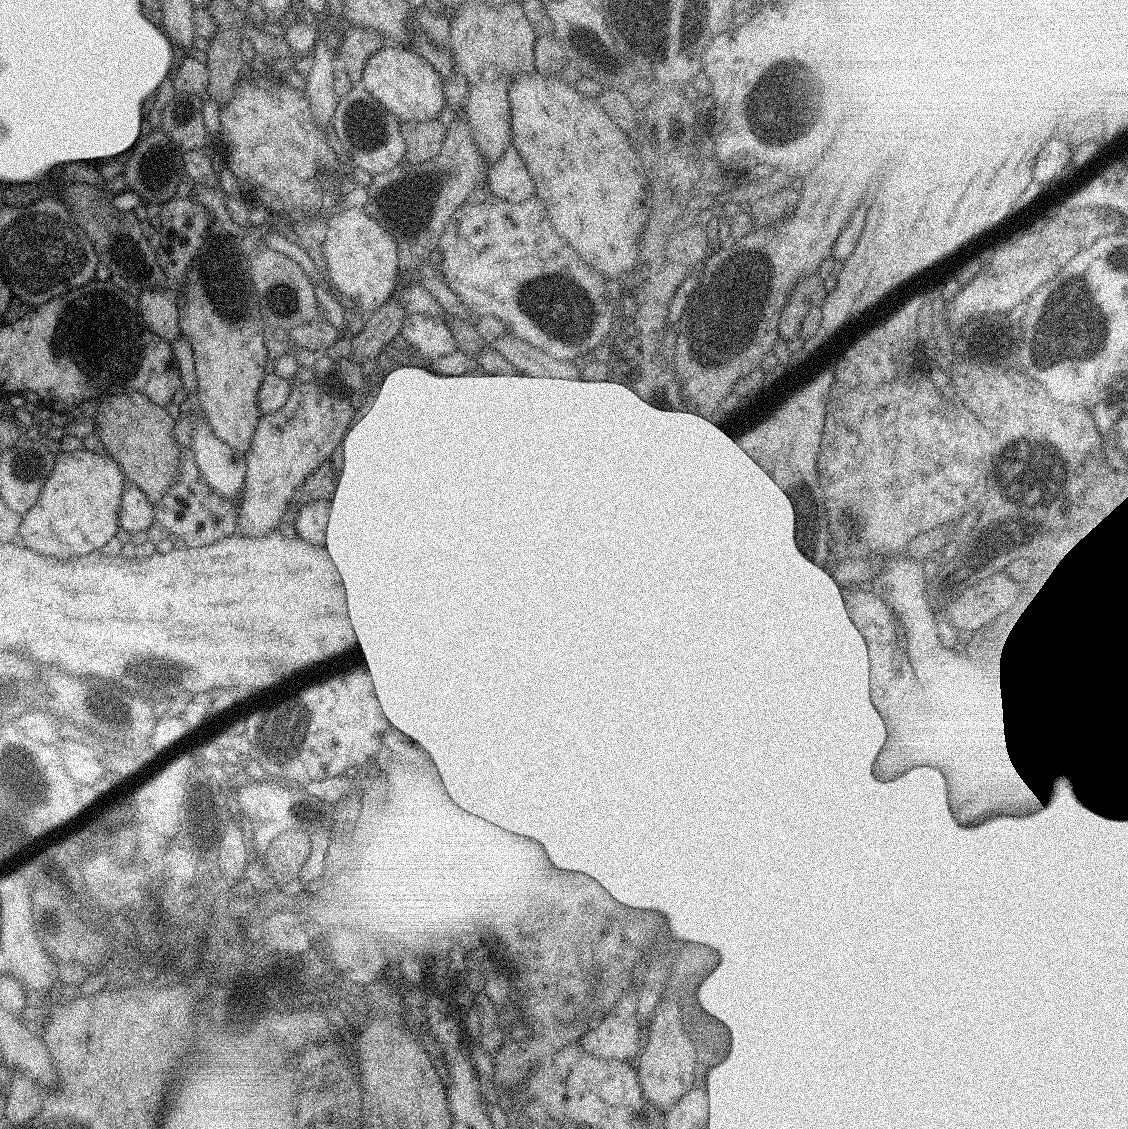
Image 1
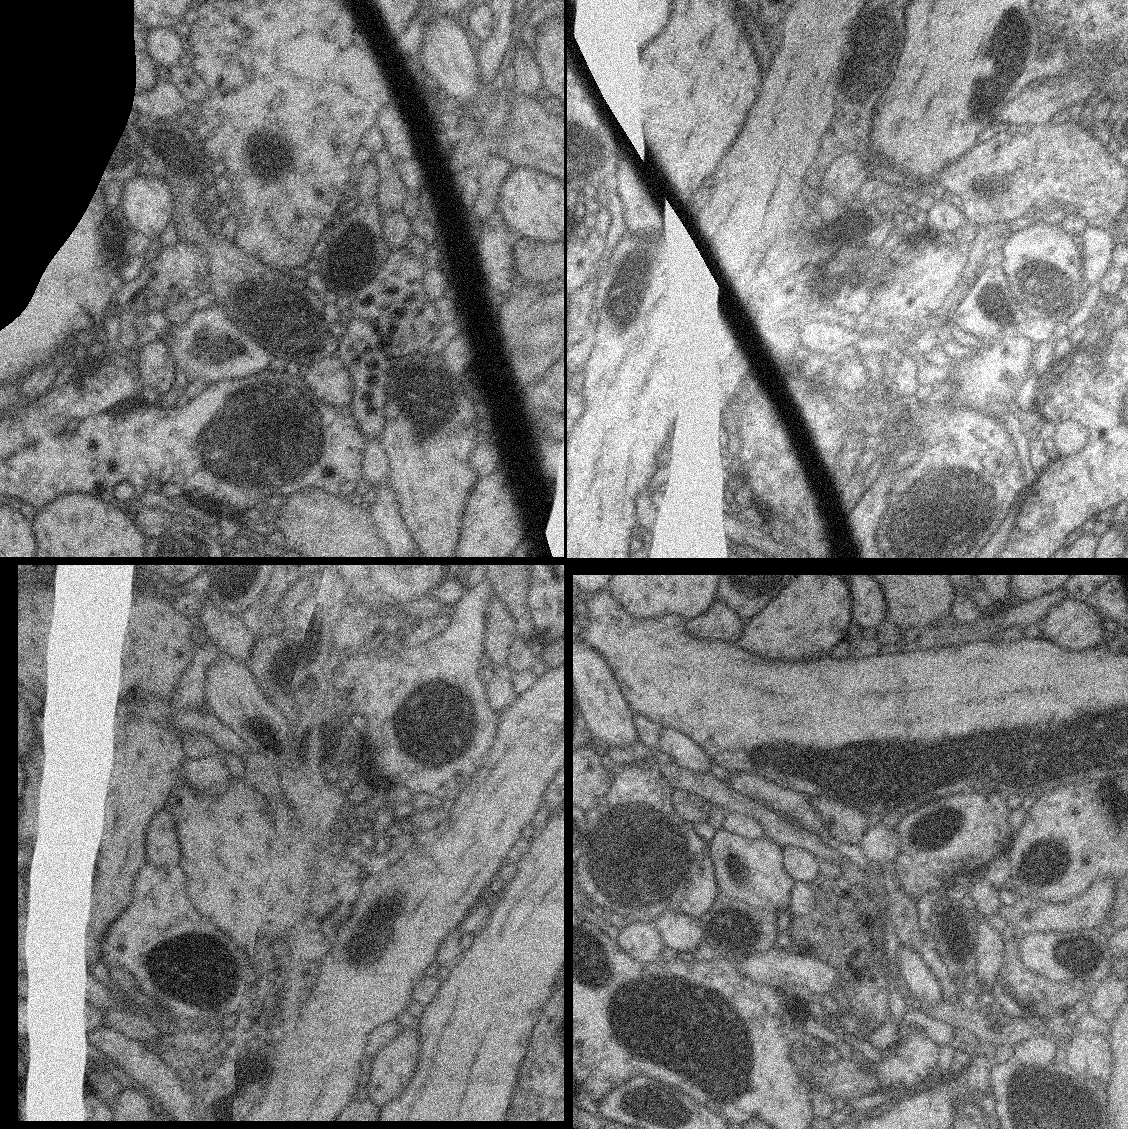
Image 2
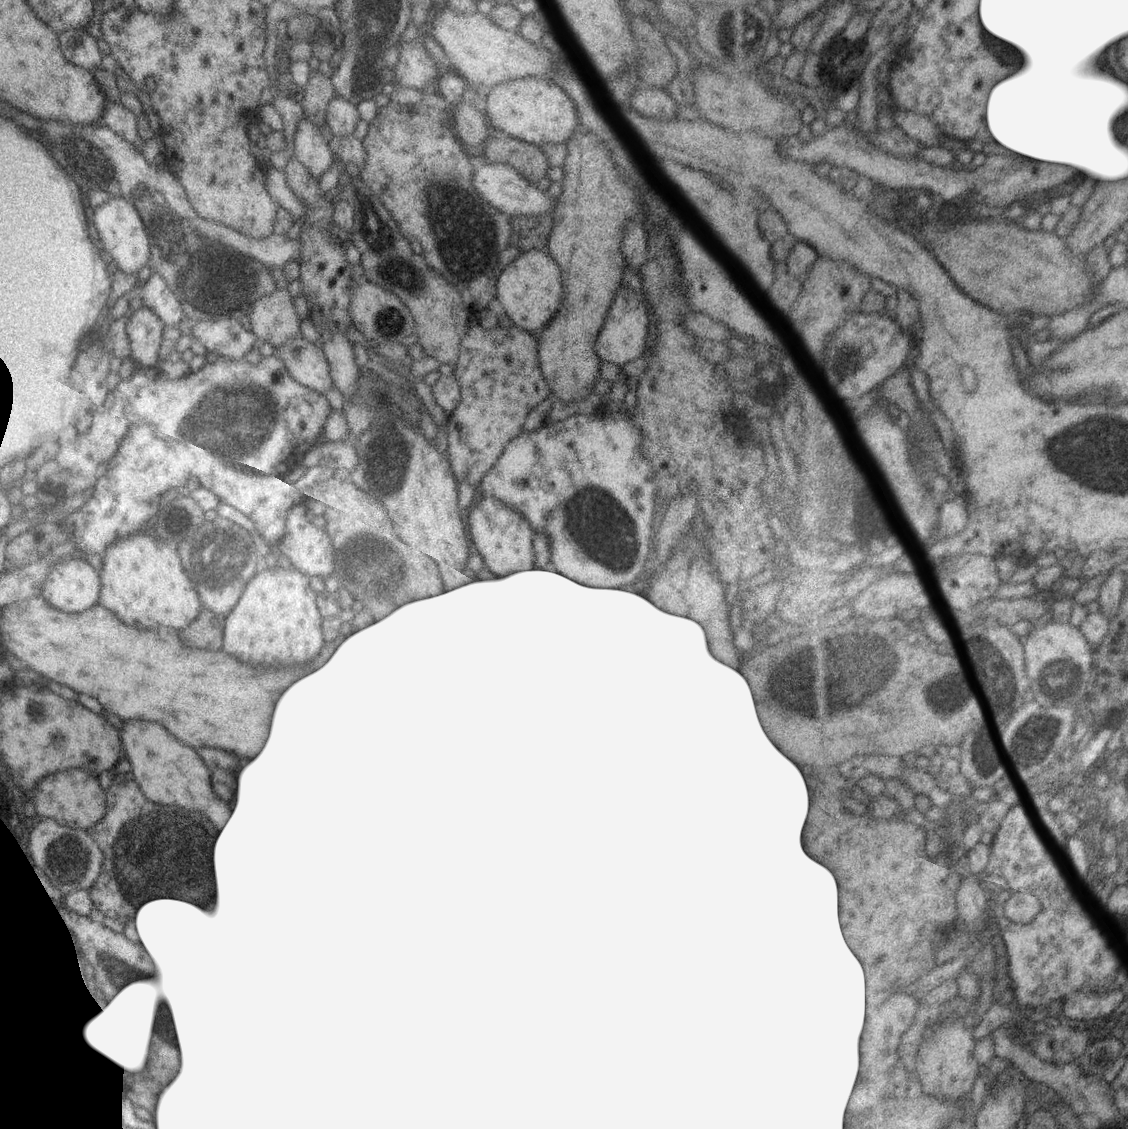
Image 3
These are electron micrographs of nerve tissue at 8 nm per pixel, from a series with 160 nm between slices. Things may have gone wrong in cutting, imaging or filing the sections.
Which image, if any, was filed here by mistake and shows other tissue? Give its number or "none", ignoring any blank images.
none

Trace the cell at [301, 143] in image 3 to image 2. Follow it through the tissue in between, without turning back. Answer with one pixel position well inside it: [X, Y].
[398, 137]

